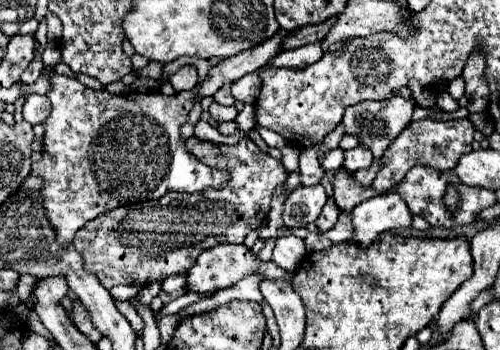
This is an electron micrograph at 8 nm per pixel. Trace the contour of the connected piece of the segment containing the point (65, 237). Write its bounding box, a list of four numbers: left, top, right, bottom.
[31,29,287,245]

